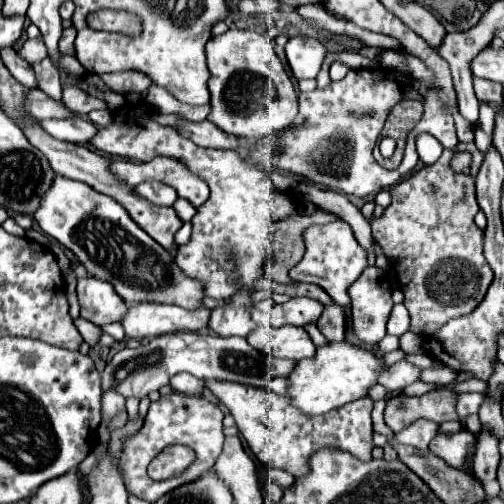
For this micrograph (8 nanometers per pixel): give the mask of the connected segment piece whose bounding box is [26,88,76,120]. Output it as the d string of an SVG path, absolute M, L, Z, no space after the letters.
M34 88L34 90L28 94L26 110L28 110L36 120L46 120L46 118L56 118L56 120L76 118L76 114L72 114L72 110L68 110L62 102L50 98L48 94L44 94L44 92L38 90L38 88Z

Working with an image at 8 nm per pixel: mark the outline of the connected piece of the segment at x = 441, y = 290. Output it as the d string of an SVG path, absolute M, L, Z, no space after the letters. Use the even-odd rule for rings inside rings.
M458 142L456 150L444 150L442 156L432 166L424 166L422 170L414 172L400 184L392 186L390 206L384 210L380 218L372 222L372 236L378 240L378 244L382 246L384 254L388 256L390 264L398 274L400 288L404 292L404 306L410 312L410 332L414 334L430 336L432 332L438 332L448 320L470 314L484 300L484 294L492 284L492 268L488 266L482 254L484 232L474 224L474 216L480 212L476 202L474 182L484 154L476 148L474 142L468 144ZM456 150L466 150L472 154L472 170L468 174L454 174L450 170L450 158Z

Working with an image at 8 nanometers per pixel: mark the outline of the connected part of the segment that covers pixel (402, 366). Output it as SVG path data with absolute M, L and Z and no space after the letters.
M402 360L402 362L396 362L382 372L380 384L386 386L390 392L400 392L408 384L420 380L420 374L422 374L422 370L418 366Z

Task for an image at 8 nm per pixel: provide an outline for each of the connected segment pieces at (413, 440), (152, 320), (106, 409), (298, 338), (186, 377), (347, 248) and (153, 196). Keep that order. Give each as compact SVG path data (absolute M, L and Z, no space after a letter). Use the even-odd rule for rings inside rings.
M416 420L402 432L394 434L392 442L410 444L416 448L428 448L430 440L438 434L438 428L440 428L440 424L432 424L432 420Z
M136 304L120 320L126 338L156 338L170 332L198 332L208 328L210 310L200 306L196 310L186 310L174 304Z
M106 390L102 394L102 416L114 418L120 410L124 410L124 396L120 396L116 390Z
M296 326L256 328L246 336L246 340L250 346L278 358L302 360L302 358L310 358L316 352L316 346L312 344L308 332Z
M180 372L180 374L174 374L170 378L170 386L176 390L176 392L182 392L182 394L188 394L188 396L196 396L196 394L202 394L204 390L204 384L200 378L188 374L188 372Z
M338 218L338 220L328 222L328 224L314 224L314 226L306 228L304 234L302 234L302 238L304 238L304 246L306 246L304 258L290 270L288 276L294 282L312 282L312 284L318 284L318 286L322 286L326 290L326 294L336 304L350 306L348 288L364 272L364 268L368 266L368 254L356 242L352 228L344 220ZM326 248L330 248L330 250L326 250ZM336 256L340 256L340 262L338 262ZM356 262L358 262L358 268L354 268Z
M148 180L144 184L138 184L136 186L136 192L140 196L144 196L146 200L150 200L152 204L158 204L158 206L172 206L174 200L178 198L176 196L176 190L168 184L160 184L156 180Z

